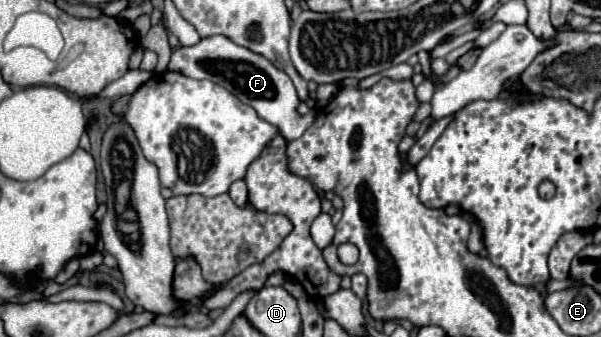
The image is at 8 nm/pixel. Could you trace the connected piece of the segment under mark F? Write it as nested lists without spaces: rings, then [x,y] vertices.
[[[223,35],[205,37],[193,47],[175,49],[171,53],[169,69],[179,71],[179,73],[183,73],[187,77],[193,77],[193,79],[209,79],[209,81],[229,89],[243,103],[251,105],[263,121],[279,127],[279,133],[287,141],[299,139],[311,127],[311,123],[315,121],[313,113],[299,115],[299,111],[297,111],[299,97],[297,97],[295,87],[293,87],[293,81],[289,79],[289,75],[285,71],[277,69],[263,55],[245,49],[245,47],[233,43],[231,39],[223,37]]]

